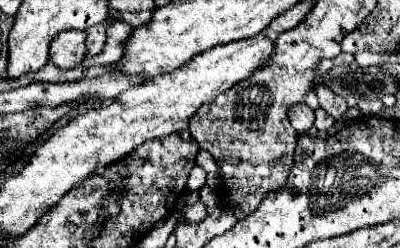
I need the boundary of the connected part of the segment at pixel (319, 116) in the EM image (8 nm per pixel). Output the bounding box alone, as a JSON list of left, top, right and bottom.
[314,108,334,130]

